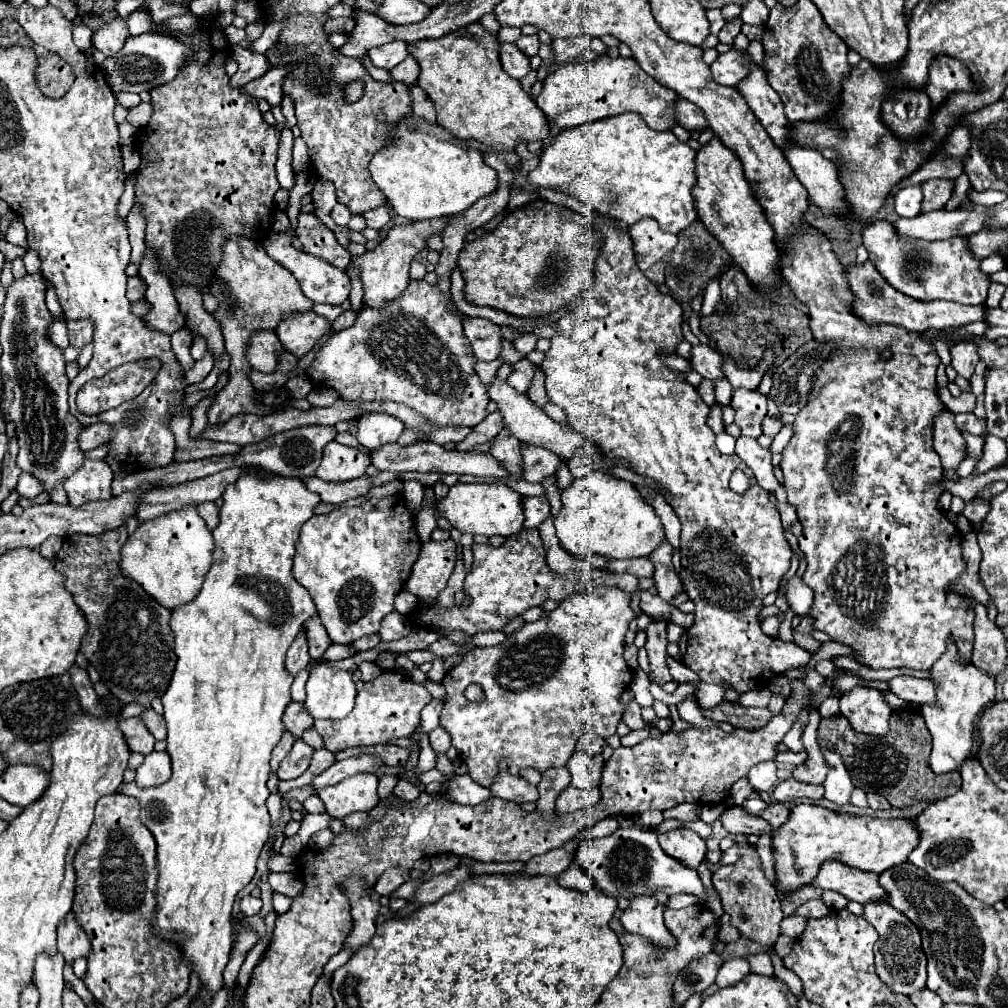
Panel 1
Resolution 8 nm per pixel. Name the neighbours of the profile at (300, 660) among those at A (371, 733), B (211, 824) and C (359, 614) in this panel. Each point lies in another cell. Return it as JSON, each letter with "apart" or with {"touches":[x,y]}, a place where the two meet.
{"A":"apart","B":{"touches":[286,654]},"C":"apart"}

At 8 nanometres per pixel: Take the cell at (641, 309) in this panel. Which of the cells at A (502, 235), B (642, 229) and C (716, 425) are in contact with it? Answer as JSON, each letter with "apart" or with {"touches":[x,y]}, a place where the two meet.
{"A":{"touches":[594,262]},"B":{"touches":[633,253]},"C":{"touches":[707,423]}}

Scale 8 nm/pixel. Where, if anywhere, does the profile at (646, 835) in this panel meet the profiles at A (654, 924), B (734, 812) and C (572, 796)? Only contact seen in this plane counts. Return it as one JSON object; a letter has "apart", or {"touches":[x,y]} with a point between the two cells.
{"A":{"touches":[641,895]},"B":"apart","C":"apart"}

